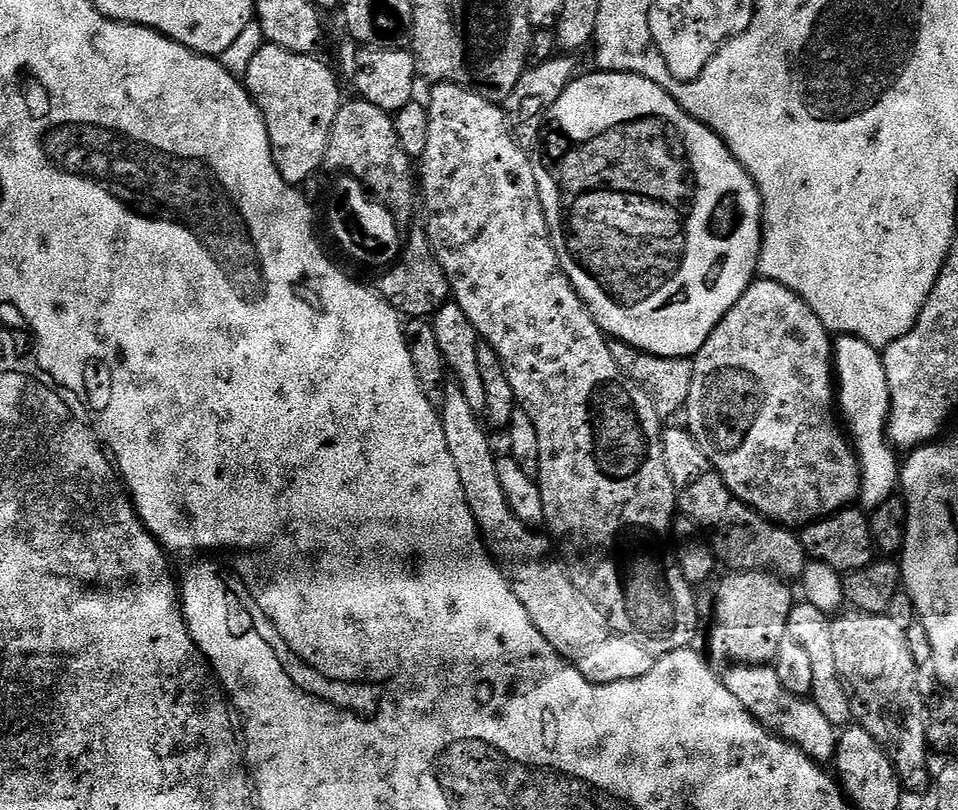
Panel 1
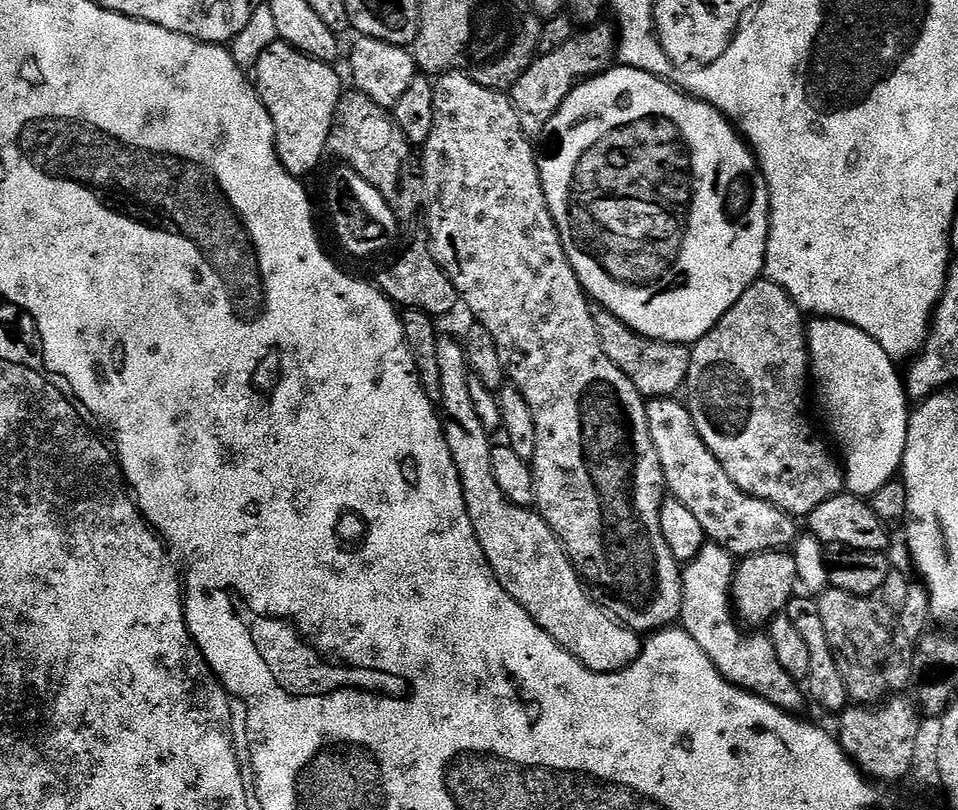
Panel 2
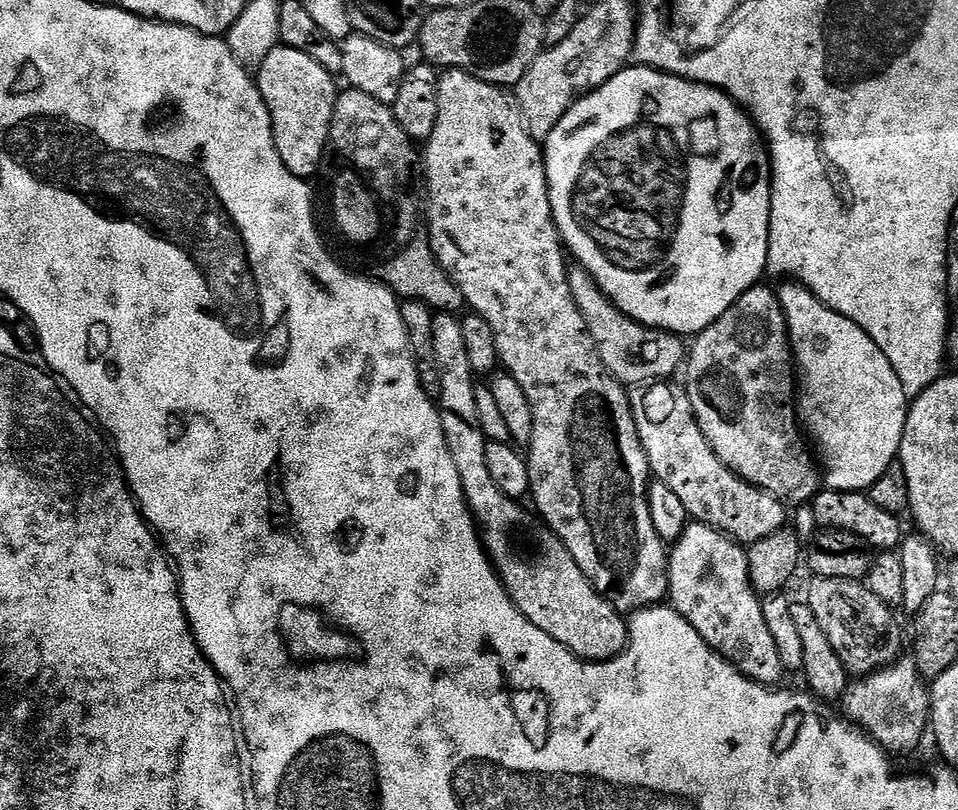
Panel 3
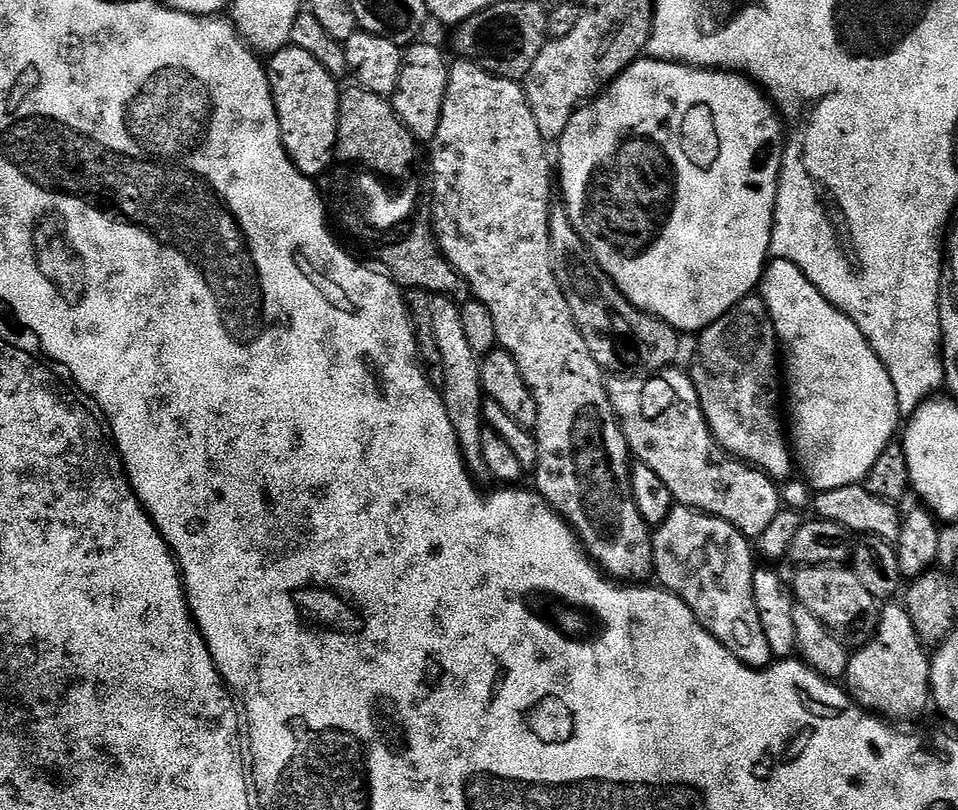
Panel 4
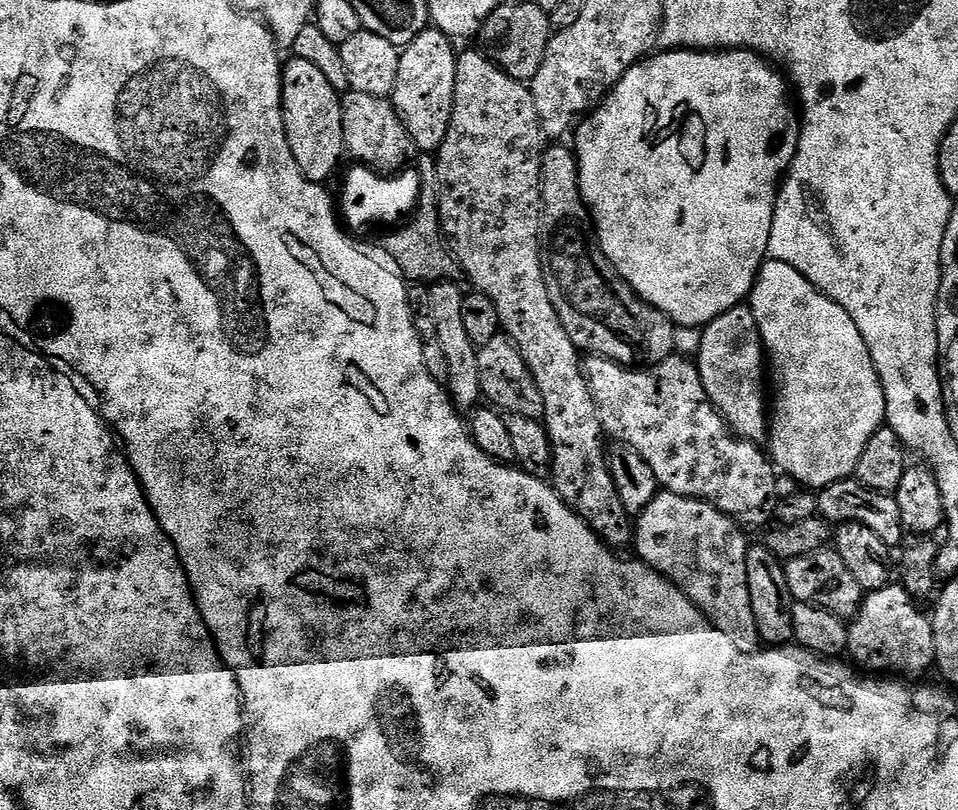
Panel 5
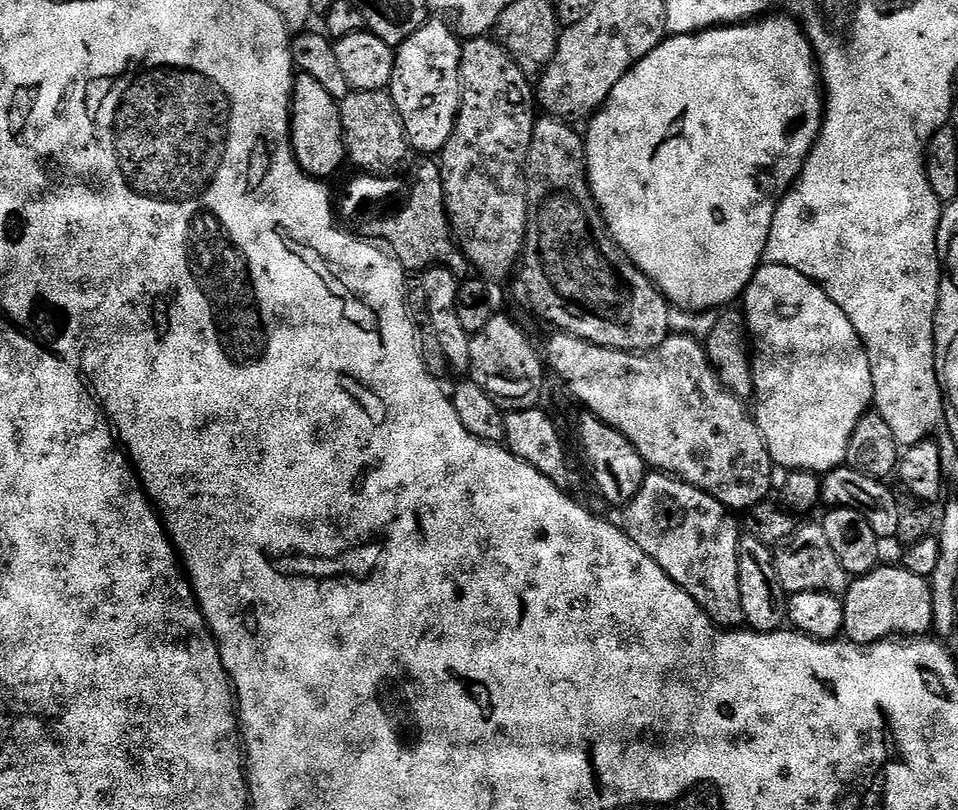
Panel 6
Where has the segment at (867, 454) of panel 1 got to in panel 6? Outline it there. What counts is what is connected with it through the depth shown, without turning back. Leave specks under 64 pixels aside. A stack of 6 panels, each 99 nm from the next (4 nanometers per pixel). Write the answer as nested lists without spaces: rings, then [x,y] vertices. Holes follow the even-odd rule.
[[[767,262],[761,263],[757,268],[754,278],[748,284],[742,297],[742,315],[746,325],[746,336],[750,341],[750,359],[752,361],[752,386],[756,396],[754,419],[762,438],[766,442],[766,450],[770,454],[773,465],[780,465],[794,472],[815,472],[823,474],[832,472],[841,467],[848,459],[848,446],[850,434],[855,430],[861,417],[873,407],[874,382],[870,374],[870,362],[864,349],[864,344],[858,338],[854,326],[850,326],[850,318],[834,306],[834,302],[827,296],[820,285],[815,284],[810,278],[798,274],[798,270],[790,270],[790,266],[778,266]]]

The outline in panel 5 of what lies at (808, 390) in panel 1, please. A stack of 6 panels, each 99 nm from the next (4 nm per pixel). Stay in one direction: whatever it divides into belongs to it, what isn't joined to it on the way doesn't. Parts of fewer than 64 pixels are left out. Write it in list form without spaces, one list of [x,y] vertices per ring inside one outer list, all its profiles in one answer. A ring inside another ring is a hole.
[[[751,307],[731,308],[704,325],[694,363],[700,372],[708,400],[719,410],[720,417],[729,428],[741,440],[763,441],[770,427],[770,408],[766,396],[764,400],[766,353]]]

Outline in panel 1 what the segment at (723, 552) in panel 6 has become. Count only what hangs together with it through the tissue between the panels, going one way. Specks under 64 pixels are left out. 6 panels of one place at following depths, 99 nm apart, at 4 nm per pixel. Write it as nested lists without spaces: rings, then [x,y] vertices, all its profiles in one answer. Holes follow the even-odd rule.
[[[737,665],[725,668],[728,669],[722,672],[722,679],[726,690],[730,690],[740,705],[773,736],[780,737],[787,744],[795,744],[817,762],[831,761],[835,757],[838,729],[818,710],[813,700],[790,694],[778,679],[775,667]]]

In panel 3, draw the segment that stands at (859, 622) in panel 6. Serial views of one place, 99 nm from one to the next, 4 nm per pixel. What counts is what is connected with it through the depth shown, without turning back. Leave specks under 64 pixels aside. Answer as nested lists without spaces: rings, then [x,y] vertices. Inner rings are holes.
[[[901,658],[869,676],[853,679],[842,697],[843,704],[843,715],[889,754],[912,752],[929,735],[930,688],[912,658]]]

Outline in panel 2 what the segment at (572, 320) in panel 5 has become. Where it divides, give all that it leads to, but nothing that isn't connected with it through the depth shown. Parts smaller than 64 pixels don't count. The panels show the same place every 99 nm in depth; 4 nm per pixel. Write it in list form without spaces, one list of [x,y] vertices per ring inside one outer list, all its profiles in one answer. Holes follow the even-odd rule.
[[[603,310],[593,311],[592,317],[602,342],[602,350],[606,350],[606,358],[610,358],[610,362],[614,362],[614,366],[618,366],[618,370],[622,370],[630,382],[634,382],[641,396],[653,400],[672,398],[677,395],[679,388],[681,391],[687,385],[692,361],[691,347],[646,338],[626,326],[626,322],[614,314]]]

